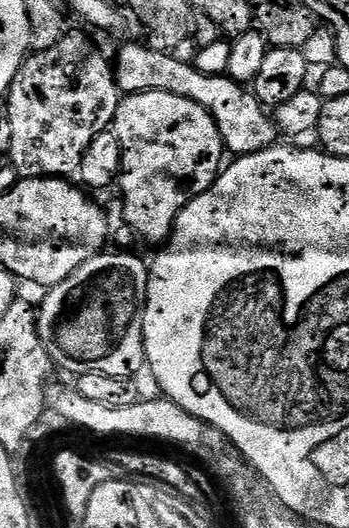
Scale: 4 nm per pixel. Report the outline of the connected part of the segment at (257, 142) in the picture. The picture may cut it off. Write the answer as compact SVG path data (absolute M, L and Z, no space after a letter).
M131 41L119 49L119 62L114 62L115 82L119 85L120 94L130 95L132 93L152 93L161 91L169 95L181 95L201 107L205 107L211 113L211 118L217 123L217 131L221 131L223 148L228 154L235 157L244 157L250 153L256 153L262 149L276 144L280 140L281 133L276 128L272 114L264 105L255 98L254 92L246 84L239 84L228 75L214 77L197 71L190 60L182 61L174 52L163 52L152 49L150 44L139 41Z

